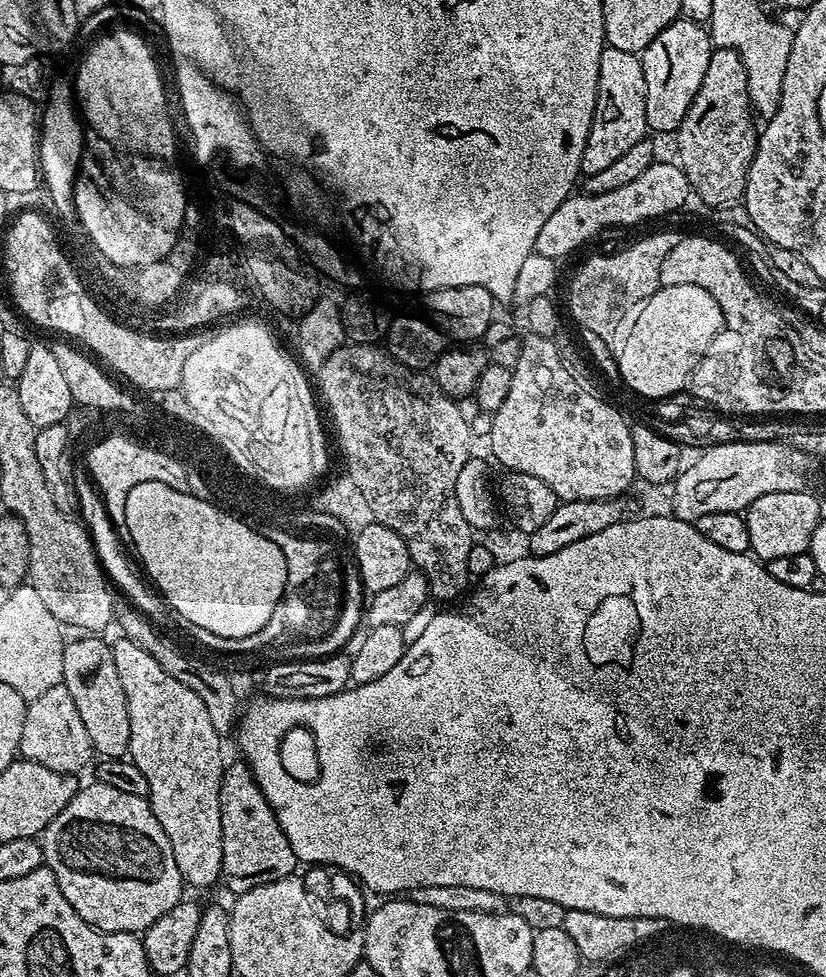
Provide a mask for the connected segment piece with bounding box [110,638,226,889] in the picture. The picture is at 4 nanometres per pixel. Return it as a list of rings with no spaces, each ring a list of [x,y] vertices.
[[[119,639],[112,640],[110,647],[129,708],[130,742],[127,755],[132,764],[146,774],[146,799],[154,810],[154,818],[158,818],[158,826],[162,826],[162,830],[166,830],[166,838],[170,838],[170,850],[174,850],[174,862],[178,862],[185,885],[189,889],[208,888],[222,876],[222,814],[218,802],[220,780],[226,767],[224,752],[220,749],[222,734],[214,730],[214,722],[210,722],[210,714],[206,714],[202,698],[198,698],[190,686],[182,686],[178,678],[170,678],[170,674],[166,674],[166,670],[162,670],[162,666],[158,666],[158,662],[154,662],[154,658],[138,646],[138,642]]]

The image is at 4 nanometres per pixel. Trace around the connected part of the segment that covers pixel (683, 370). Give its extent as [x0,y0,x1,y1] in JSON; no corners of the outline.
[615,286,725,400]

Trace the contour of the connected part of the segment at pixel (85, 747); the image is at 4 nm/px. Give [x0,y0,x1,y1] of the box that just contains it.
[19,683,94,774]

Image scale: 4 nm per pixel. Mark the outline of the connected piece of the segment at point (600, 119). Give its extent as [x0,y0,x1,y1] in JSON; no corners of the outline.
[581,46,648,176]

